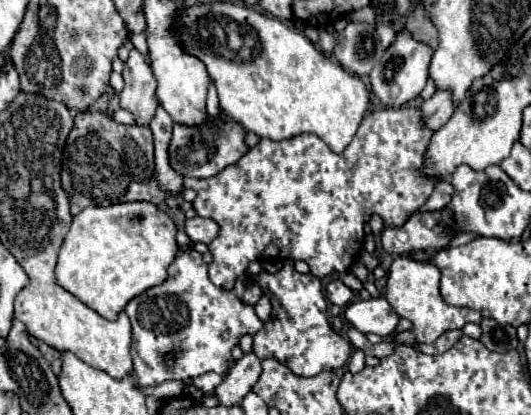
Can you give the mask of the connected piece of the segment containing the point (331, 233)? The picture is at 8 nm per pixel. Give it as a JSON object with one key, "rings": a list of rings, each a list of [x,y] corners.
{"rings":[[[384,108],[370,112],[362,120],[356,136],[340,154],[332,152],[314,134],[300,134],[278,142],[262,138],[238,164],[224,168],[218,176],[208,180],[184,178],[184,188],[196,190],[196,212],[220,224],[218,236],[208,246],[214,256],[210,280],[216,286],[232,288],[250,262],[262,260],[304,260],[316,278],[346,272],[362,250],[362,226],[372,214],[384,216],[386,226],[402,226],[432,194],[438,180],[420,174],[430,136],[432,132],[420,120],[418,108]]]}

